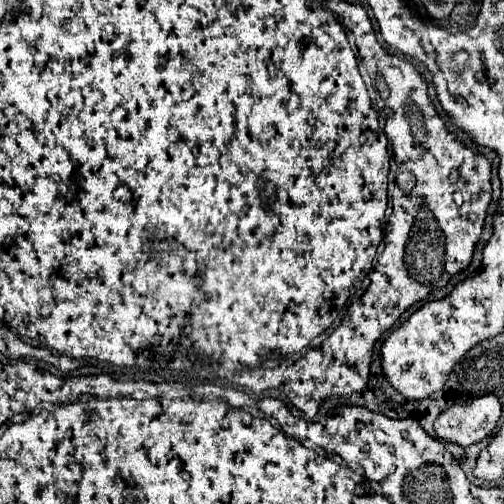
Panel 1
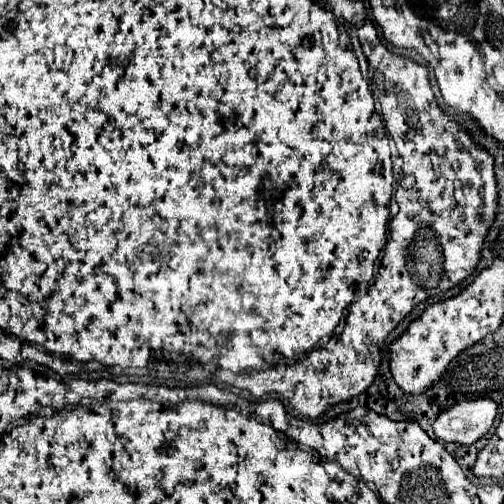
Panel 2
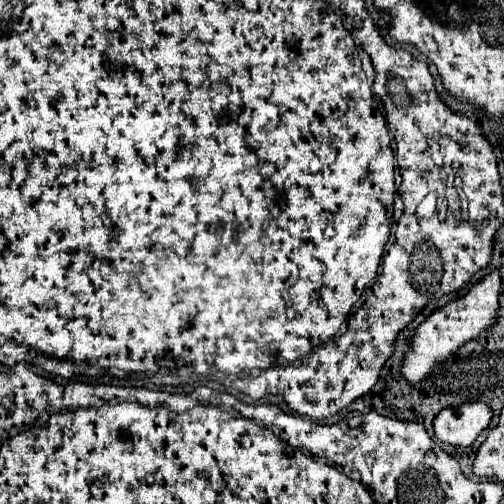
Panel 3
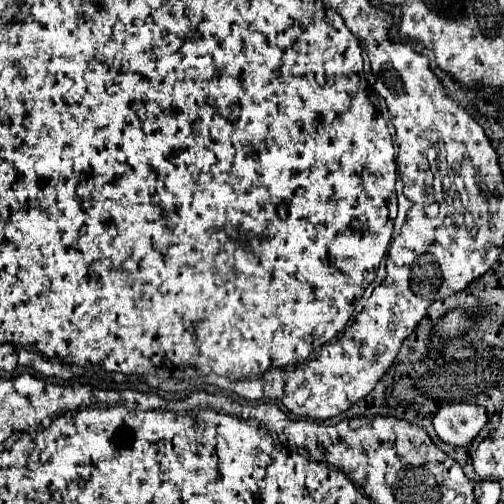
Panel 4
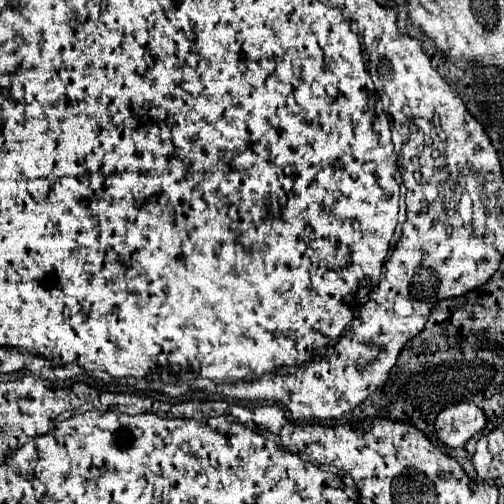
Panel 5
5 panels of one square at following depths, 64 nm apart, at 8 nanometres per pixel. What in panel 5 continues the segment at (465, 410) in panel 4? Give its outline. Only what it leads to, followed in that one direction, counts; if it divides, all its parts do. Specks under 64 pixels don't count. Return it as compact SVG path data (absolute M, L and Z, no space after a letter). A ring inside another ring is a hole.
M474 404L448 406L436 416L436 436L450 448L464 446L486 426L484 412Z

